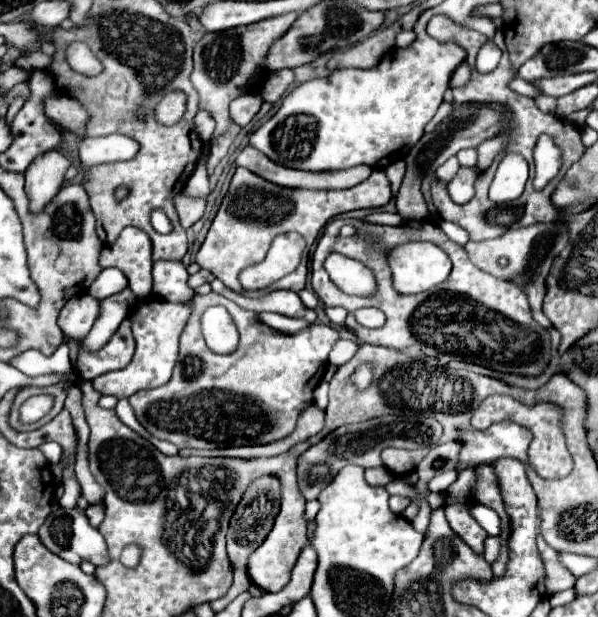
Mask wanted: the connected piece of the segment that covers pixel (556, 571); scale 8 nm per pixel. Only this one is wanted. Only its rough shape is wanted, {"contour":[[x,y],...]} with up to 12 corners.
{"contour":[[536,538],[548,576],[546,594],[572,588],[578,578],[560,562],[560,552]]}

